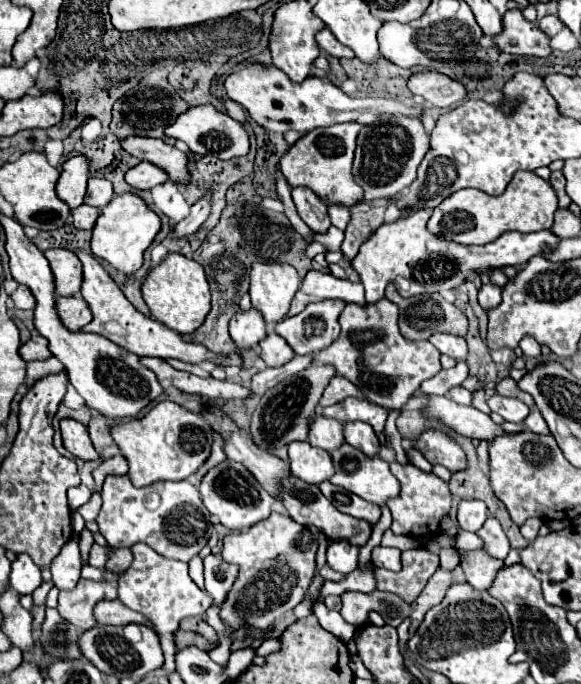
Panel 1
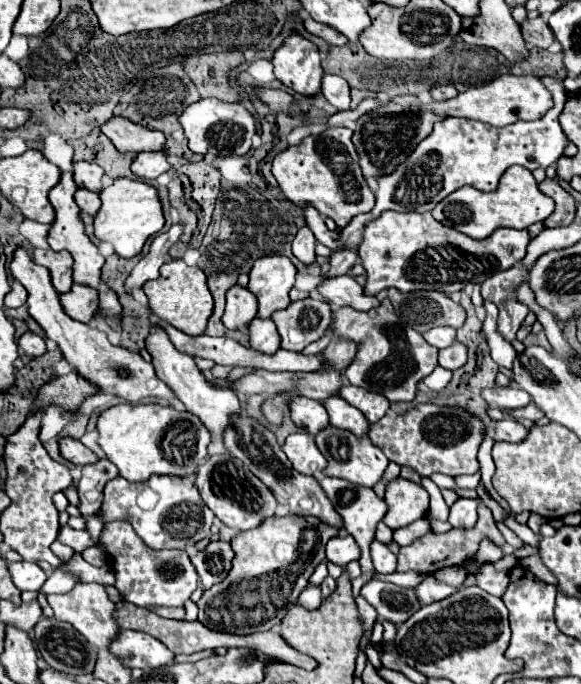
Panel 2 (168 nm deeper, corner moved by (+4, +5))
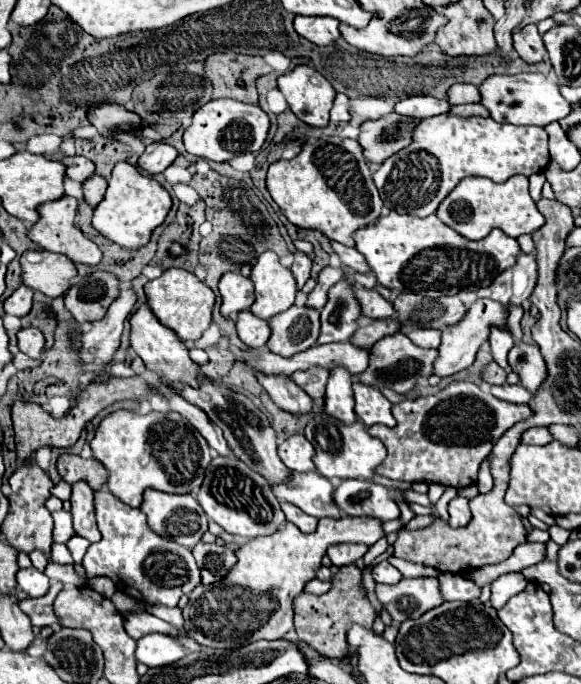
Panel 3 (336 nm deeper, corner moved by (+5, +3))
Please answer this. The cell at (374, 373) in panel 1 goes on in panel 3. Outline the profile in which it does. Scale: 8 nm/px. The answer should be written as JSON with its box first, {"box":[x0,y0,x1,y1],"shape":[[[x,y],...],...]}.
{"box":[356,330,438,394],"shape":[[[400,330],[400,332],[396,332],[396,336],[384,336],[384,340],[380,340],[380,344],[374,344],[374,348],[370,350],[368,370],[364,370],[362,374],[356,374],[356,378],[360,384],[368,384],[378,390],[390,388],[398,394],[408,394],[416,386],[418,378],[430,376],[434,372],[436,356],[438,356],[438,350],[424,350],[424,348],[412,344],[408,340],[408,336]]]}

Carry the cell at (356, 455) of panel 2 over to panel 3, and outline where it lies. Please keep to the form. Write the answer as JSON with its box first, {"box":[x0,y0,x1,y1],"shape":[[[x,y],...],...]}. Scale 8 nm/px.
{"box":[304,412,386,480],"shape":[[[318,412],[314,416],[310,416],[308,426],[304,430],[304,436],[308,438],[308,442],[314,446],[316,456],[314,456],[314,464],[316,470],[324,476],[324,478],[360,478],[360,480],[372,480],[376,474],[376,466],[382,464],[382,460],[386,458],[386,448],[380,440],[372,438],[364,424],[358,420],[350,426],[336,422],[332,416],[328,416],[326,412]]]}

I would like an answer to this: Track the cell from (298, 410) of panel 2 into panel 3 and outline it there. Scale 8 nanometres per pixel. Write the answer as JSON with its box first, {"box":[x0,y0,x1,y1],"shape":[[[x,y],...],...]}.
{"box":[256,374,314,416],"shape":[[[256,374],[258,382],[262,384],[262,388],[270,394],[272,402],[276,406],[280,406],[282,410],[294,414],[294,416],[302,416],[302,414],[310,414],[314,408],[314,400],[302,392],[302,388],[296,388],[296,384],[292,380],[288,380],[288,376],[266,376],[266,374]]]}

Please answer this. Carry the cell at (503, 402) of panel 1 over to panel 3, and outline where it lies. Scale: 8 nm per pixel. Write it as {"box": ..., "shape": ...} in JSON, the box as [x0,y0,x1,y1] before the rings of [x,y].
{"box":[490,384,530,404],"shape":[[[502,384],[502,386],[492,386],[490,388],[490,394],[500,398],[500,400],[506,400],[506,402],[512,402],[512,404],[528,404],[530,402],[530,392],[516,384],[516,386],[510,386],[510,384]]]}

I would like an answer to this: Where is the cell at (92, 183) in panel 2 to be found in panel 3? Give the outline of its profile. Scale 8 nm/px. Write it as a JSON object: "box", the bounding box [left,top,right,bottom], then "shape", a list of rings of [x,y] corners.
{"box":[62,156,94,182],"shape":[[[68,156],[62,160],[66,166],[66,176],[72,178],[74,182],[84,182],[94,174],[94,164],[92,160],[84,158],[84,156]]]}

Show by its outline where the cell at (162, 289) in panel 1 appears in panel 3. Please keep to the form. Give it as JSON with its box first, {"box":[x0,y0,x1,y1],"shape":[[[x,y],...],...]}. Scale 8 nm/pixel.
{"box":[144,268,216,342],"shape":[[[182,268],[164,270],[164,274],[160,278],[150,280],[144,286],[144,292],[146,292],[148,306],[154,312],[154,316],[162,324],[172,328],[178,334],[178,338],[184,342],[198,340],[212,322],[212,308],[216,304],[216,296],[214,296],[212,288],[206,286],[206,282],[198,280],[188,270],[182,270]]]}

